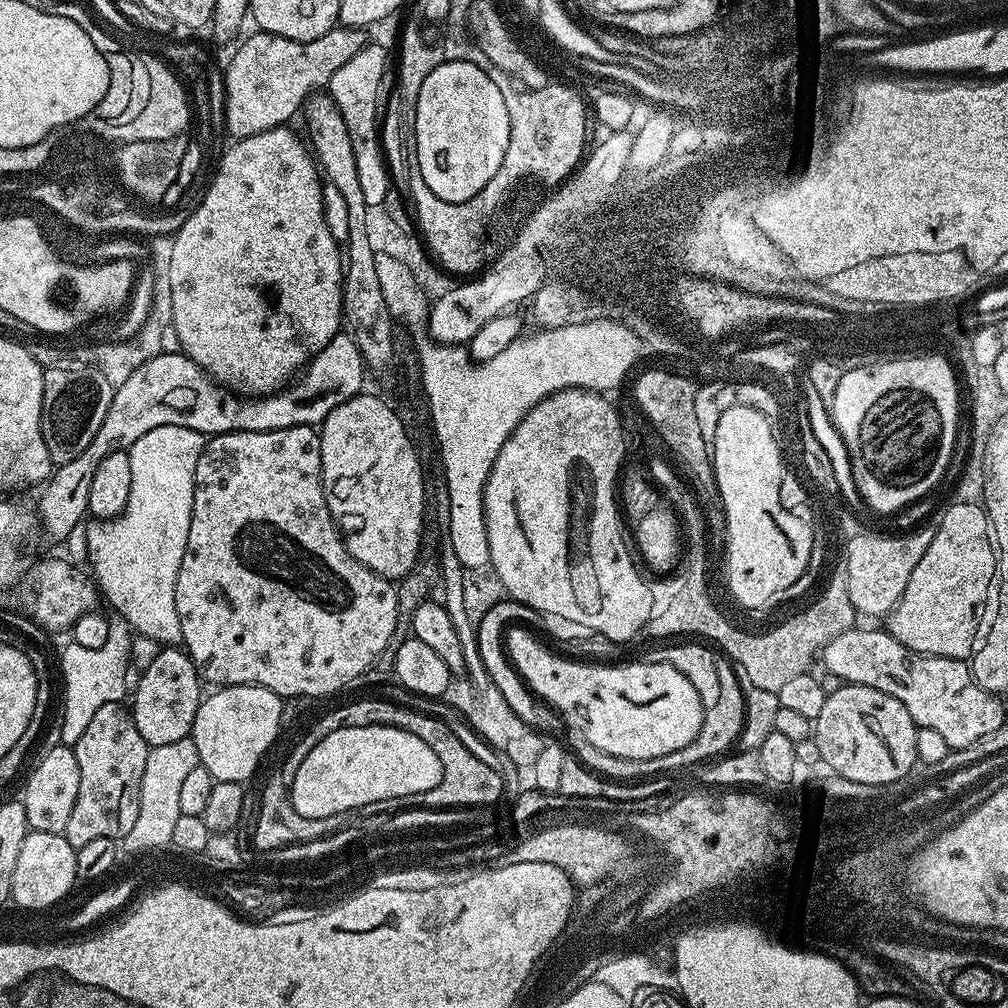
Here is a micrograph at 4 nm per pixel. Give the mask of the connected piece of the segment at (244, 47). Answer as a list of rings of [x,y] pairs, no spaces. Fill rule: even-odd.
[[[343,26],[306,41],[259,30],[253,33],[237,48],[228,68],[223,69],[224,128],[236,140],[287,125],[305,101],[317,90],[327,89],[332,75],[368,43],[365,29]]]

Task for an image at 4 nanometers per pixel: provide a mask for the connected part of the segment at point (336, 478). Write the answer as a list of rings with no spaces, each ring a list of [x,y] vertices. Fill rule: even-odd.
[[[361,394],[334,406],[319,425],[321,477],[324,497],[334,518],[346,550],[362,566],[374,570],[387,580],[399,581],[415,566],[422,549],[424,532],[424,476],[417,445],[408,437],[408,428],[400,416],[380,396]]]

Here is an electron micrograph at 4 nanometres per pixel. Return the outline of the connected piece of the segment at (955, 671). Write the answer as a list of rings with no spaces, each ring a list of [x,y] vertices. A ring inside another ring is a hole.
[[[855,626],[845,633],[839,633],[836,638],[825,645],[818,656],[822,662],[823,671],[830,674],[838,674],[849,684],[861,684],[870,686],[874,690],[882,690],[882,694],[890,694],[890,698],[898,698],[902,706],[910,714],[917,728],[929,728],[942,734],[946,738],[949,749],[965,748],[970,742],[978,742],[978,738],[986,738],[986,734],[994,734],[1006,722],[1004,716],[1004,704],[999,695],[982,690],[978,682],[972,676],[972,669],[963,660],[951,660],[945,656],[924,656],[920,652],[910,650],[898,642],[887,632],[876,628],[861,628]]]

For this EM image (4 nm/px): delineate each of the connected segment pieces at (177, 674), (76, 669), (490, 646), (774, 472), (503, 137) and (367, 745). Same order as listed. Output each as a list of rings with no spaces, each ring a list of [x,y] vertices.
[[[180,646],[161,648],[164,649],[148,665],[143,665],[138,692],[130,696],[134,726],[138,726],[138,734],[142,734],[149,748],[189,739],[202,699],[202,681],[187,651]]]
[[[121,616],[113,617],[109,624],[110,633],[106,645],[93,650],[70,642],[62,652],[60,666],[64,676],[64,708],[59,741],[65,747],[76,744],[100,705],[112,701],[119,703],[125,699],[124,677],[126,666],[132,660],[130,654],[134,634],[127,620]]]
[[[511,598],[498,602],[497,605],[487,611],[486,616],[482,618],[475,629],[476,644],[480,648],[480,658],[488,673],[488,679],[501,692],[502,698],[506,700],[507,705],[510,706],[514,714],[529,729],[543,734],[550,734],[550,732],[559,730],[560,724],[562,725],[561,717],[545,701],[537,698],[532,689],[524,683],[520,673],[510,663],[509,657],[506,655],[505,645],[502,643],[502,637],[505,635],[506,629],[513,623],[511,620],[519,612],[522,612],[521,605]]]
[[[730,406],[723,409],[718,418],[717,434],[714,436],[712,444],[712,468],[716,472],[716,485],[720,491],[720,500],[724,504],[724,513],[726,514],[726,522],[728,530],[726,533],[726,545],[728,544],[728,588],[732,591],[732,596],[744,608],[760,608],[763,604],[768,604],[772,599],[779,597],[788,586],[792,586],[798,581],[804,571],[806,571],[810,562],[811,544],[813,535],[813,525],[804,521],[802,518],[794,518],[790,511],[782,506],[779,501],[779,490],[785,479],[786,468],[784,468],[784,460],[782,449],[777,433],[772,433],[773,421],[769,417],[763,416],[758,410],[754,410],[750,406]]]
[[[444,60],[422,82],[422,90],[418,90],[418,106],[414,115],[416,121],[416,137],[414,143],[418,150],[418,166],[422,170],[422,178],[426,178],[426,186],[451,204],[466,202],[498,174],[498,166],[502,166],[502,158],[506,158],[506,146],[510,142],[510,114],[506,110],[506,102],[502,100],[502,90],[494,86],[494,82],[478,66],[470,62]]]
[[[354,726],[334,730],[314,746],[302,761],[290,795],[303,818],[326,818],[351,808],[367,809],[370,802],[396,801],[403,796],[439,788],[446,779],[446,764],[422,738],[401,728]]]

